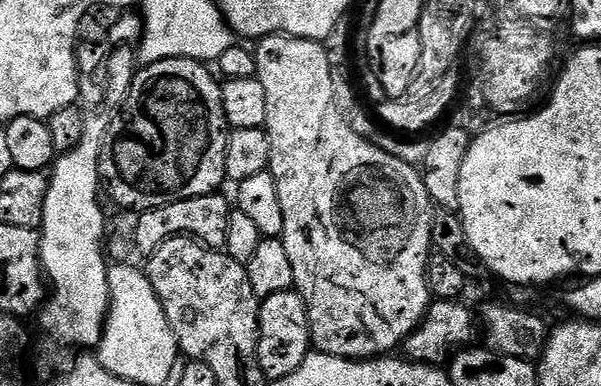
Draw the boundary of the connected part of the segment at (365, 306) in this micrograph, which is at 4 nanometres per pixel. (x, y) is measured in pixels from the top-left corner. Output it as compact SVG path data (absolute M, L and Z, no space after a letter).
M277 34L265 36L255 45L256 79L262 82L262 90L266 90L266 131L270 142L270 162L268 171L276 179L278 199L282 201L282 218L284 219L283 242L286 254L290 258L290 266L294 266L295 291L306 302L308 307L308 325L315 351L325 352L331 356L342 356L345 360L367 360L380 358L401 347L408 335L424 320L428 313L428 305L434 297L428 288L428 262L434 249L432 247L432 214L434 205L426 194L424 177L421 169L410 162L402 162L402 158L394 158L394 154L386 154L378 145L371 144L366 138L359 136L348 122L348 117L340 110L334 94L334 78L330 78L330 58L323 43L319 40L307 40L297 36Z

